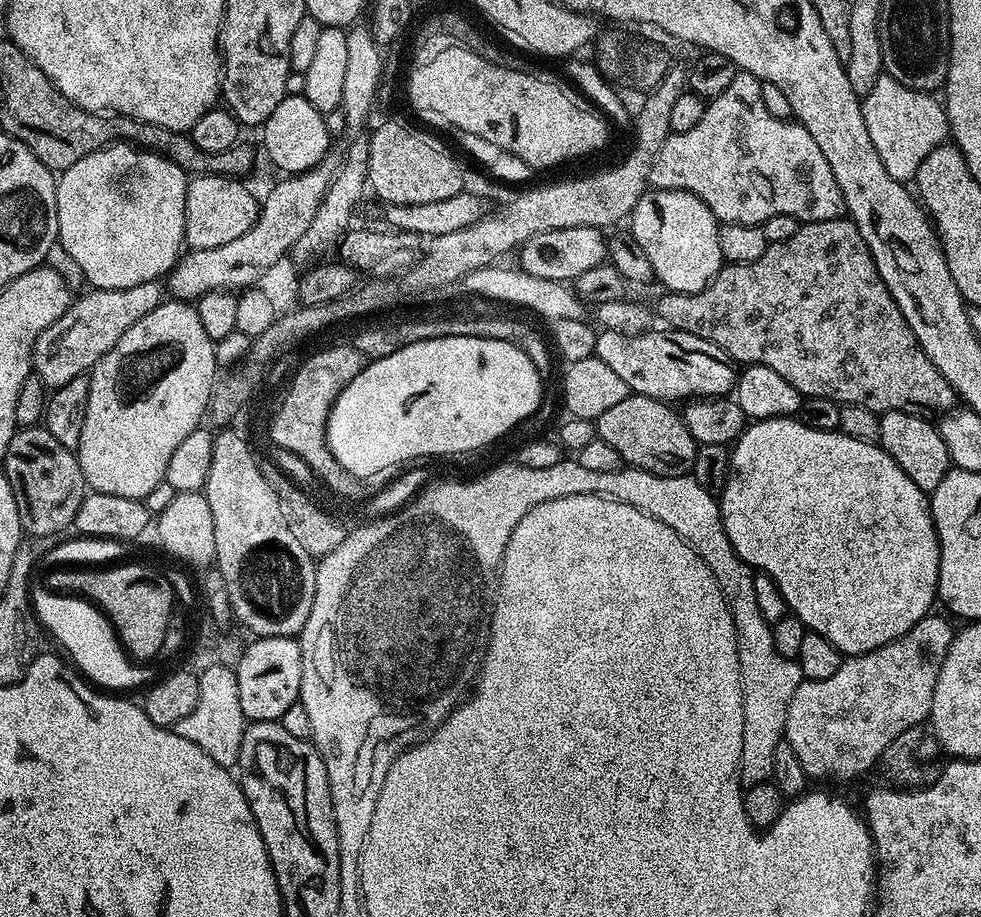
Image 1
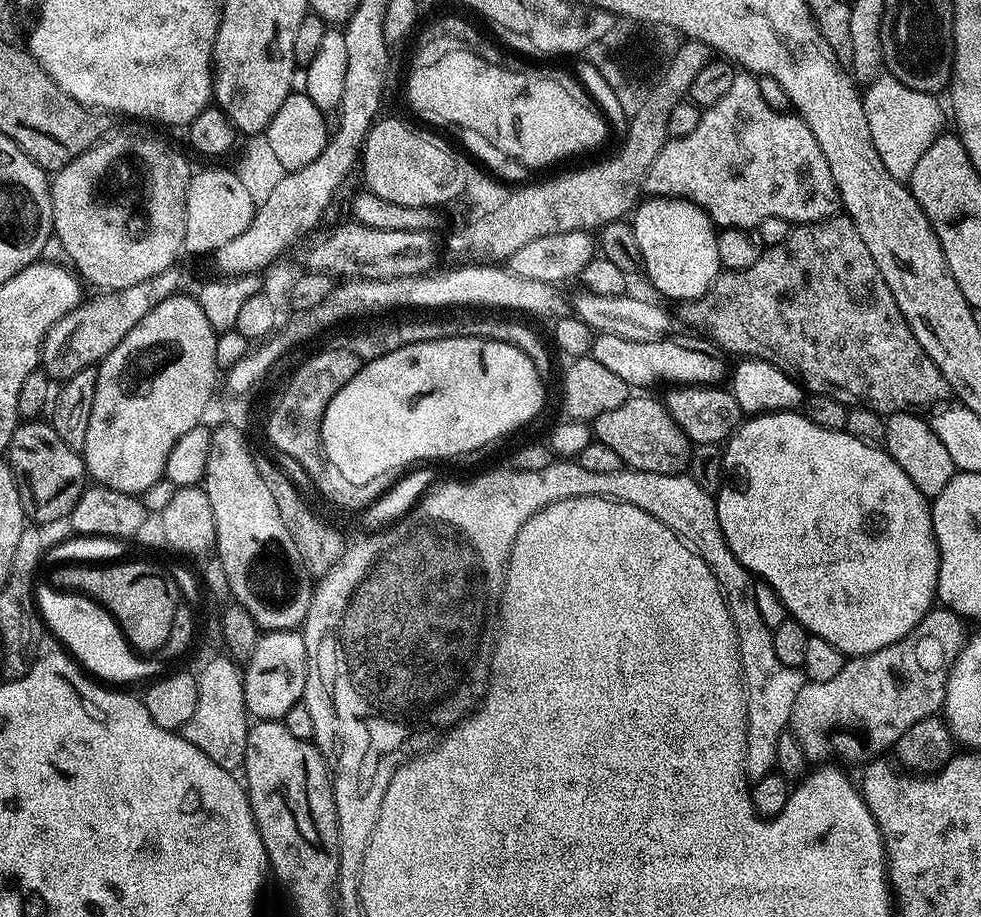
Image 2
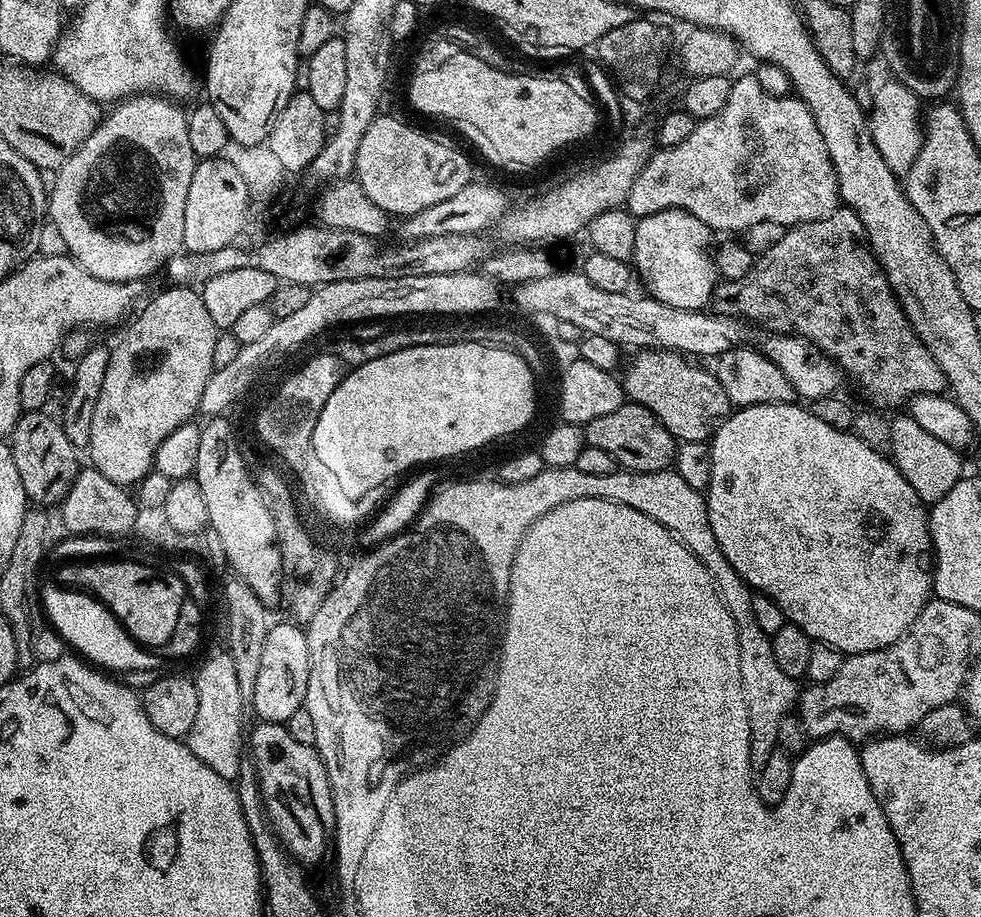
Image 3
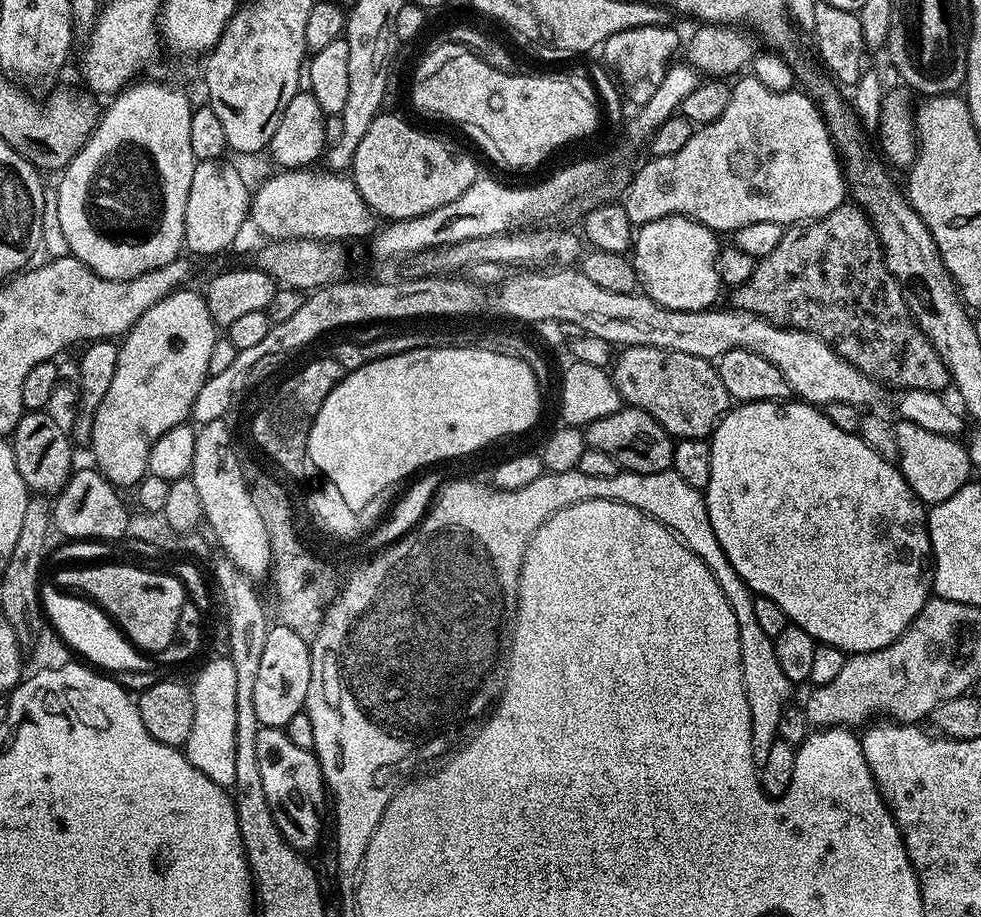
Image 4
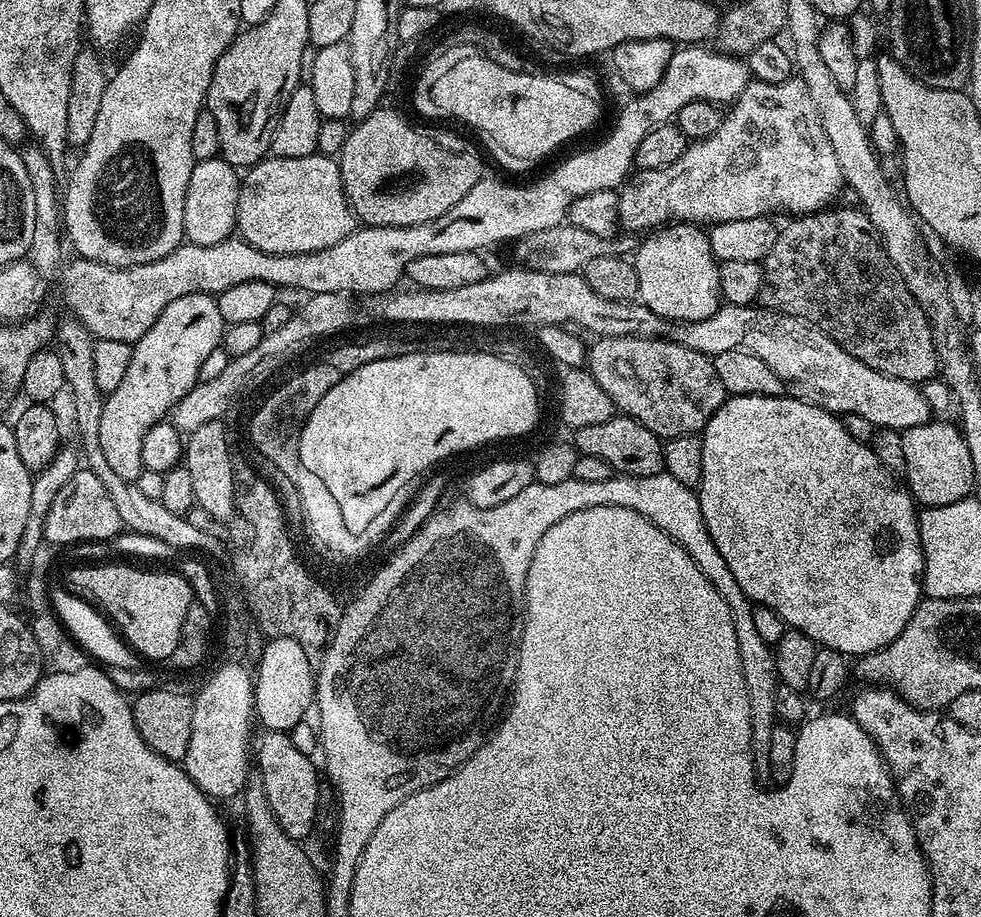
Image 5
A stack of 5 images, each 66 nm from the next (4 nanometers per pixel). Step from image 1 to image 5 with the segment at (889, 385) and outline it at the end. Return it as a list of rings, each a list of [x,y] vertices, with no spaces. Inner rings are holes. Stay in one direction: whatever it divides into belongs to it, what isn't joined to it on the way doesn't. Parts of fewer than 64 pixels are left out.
[[[836,207],[797,215],[777,231],[774,247],[762,262],[767,307],[817,324],[831,340],[842,346],[842,350],[846,350],[846,354],[858,358],[858,362],[866,362],[866,366],[882,374],[924,386],[927,380],[937,379],[941,371],[928,318],[892,265],[874,222],[859,207]]]

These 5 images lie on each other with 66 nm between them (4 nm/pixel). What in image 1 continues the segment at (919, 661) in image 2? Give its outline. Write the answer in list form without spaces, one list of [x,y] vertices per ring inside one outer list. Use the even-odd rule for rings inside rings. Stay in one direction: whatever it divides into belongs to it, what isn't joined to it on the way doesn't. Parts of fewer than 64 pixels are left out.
[[[929,614],[923,616],[905,636],[901,636],[898,640],[891,640],[889,644],[883,644],[882,647],[875,648],[869,652],[861,652],[858,656],[848,656],[847,658],[841,659],[838,670],[831,678],[822,678],[821,680],[805,679],[798,686],[798,690],[794,690],[794,698],[790,698],[790,710],[786,710],[784,740],[790,746],[794,746],[794,754],[798,754],[798,762],[802,762],[802,770],[809,778],[813,781],[848,780],[851,776],[860,776],[875,760],[877,763],[877,761],[883,757],[886,746],[890,746],[890,742],[894,742],[894,738],[898,738],[898,734],[923,725],[925,721],[931,717],[932,703],[934,702],[934,688],[938,682],[940,664],[946,658],[946,654],[950,650],[952,637],[954,635],[954,627],[952,628],[951,624],[953,621],[949,619],[947,615],[944,615],[945,617],[936,615],[937,614]]]

